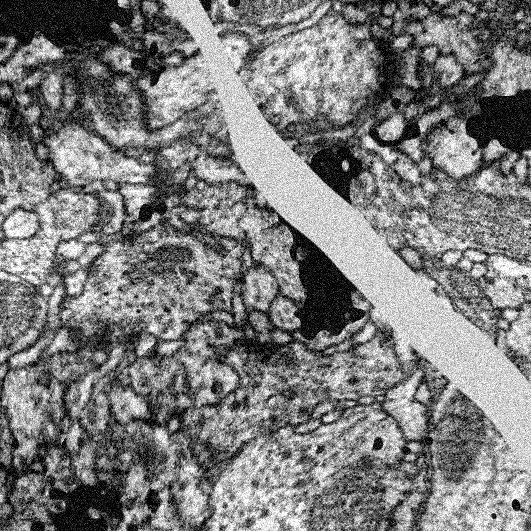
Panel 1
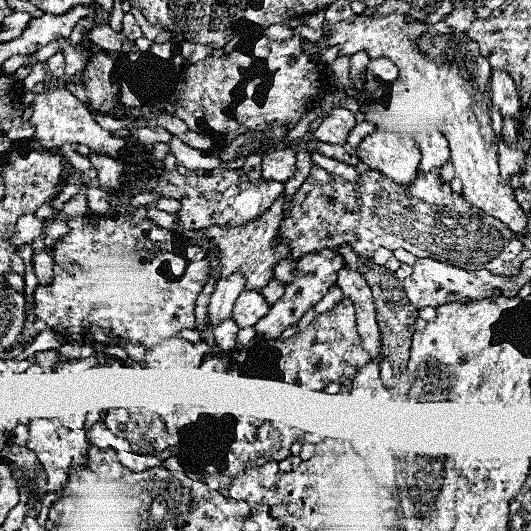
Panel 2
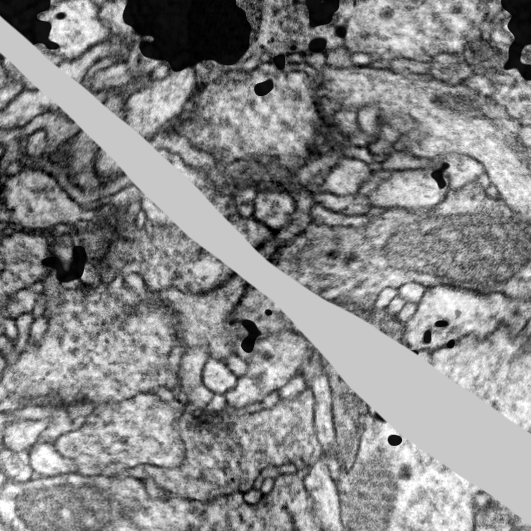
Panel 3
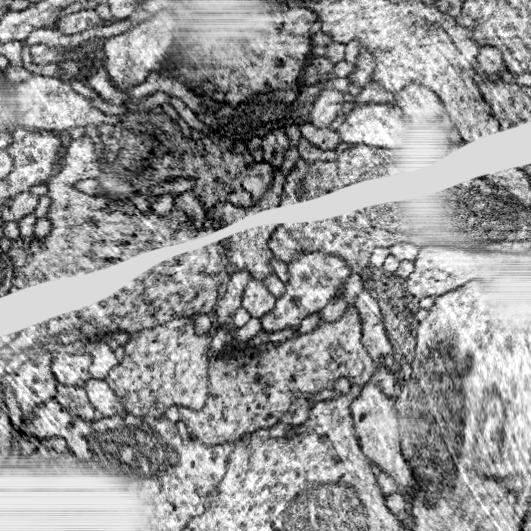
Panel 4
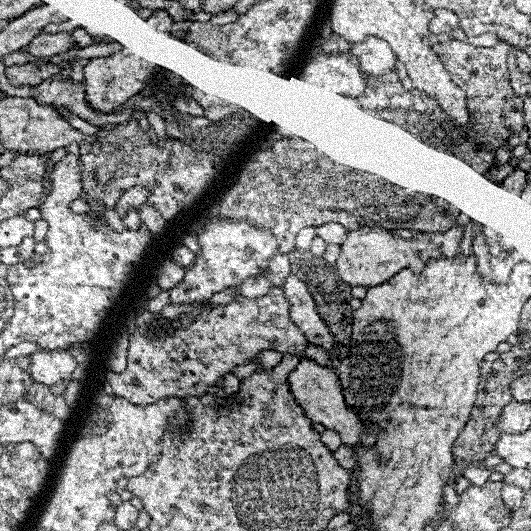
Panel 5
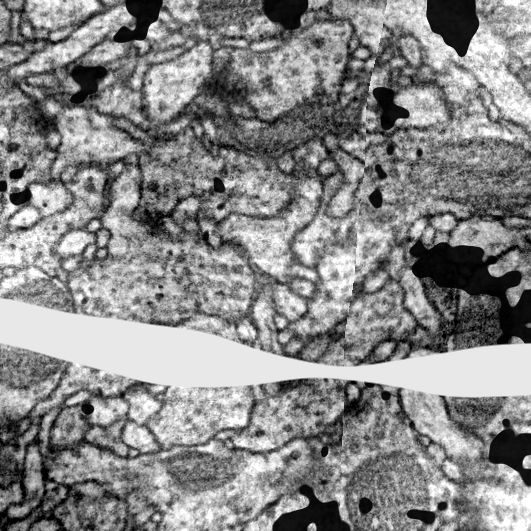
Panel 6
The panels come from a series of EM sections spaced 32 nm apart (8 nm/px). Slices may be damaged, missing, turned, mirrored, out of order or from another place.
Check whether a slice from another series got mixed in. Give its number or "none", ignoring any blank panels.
none

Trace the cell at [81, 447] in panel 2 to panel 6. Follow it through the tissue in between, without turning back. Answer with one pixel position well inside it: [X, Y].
[71, 427]

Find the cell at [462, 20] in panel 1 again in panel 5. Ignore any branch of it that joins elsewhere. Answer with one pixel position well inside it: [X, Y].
[368, 0]

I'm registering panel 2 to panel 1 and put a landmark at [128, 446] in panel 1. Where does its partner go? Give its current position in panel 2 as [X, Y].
[148, 487]

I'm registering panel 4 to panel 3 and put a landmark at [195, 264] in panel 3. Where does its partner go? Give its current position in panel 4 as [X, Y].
[245, 179]

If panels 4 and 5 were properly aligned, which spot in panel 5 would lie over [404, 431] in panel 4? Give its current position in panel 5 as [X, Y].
[345, 390]

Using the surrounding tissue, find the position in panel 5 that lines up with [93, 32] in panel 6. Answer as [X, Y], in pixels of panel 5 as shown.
[31, 25]

